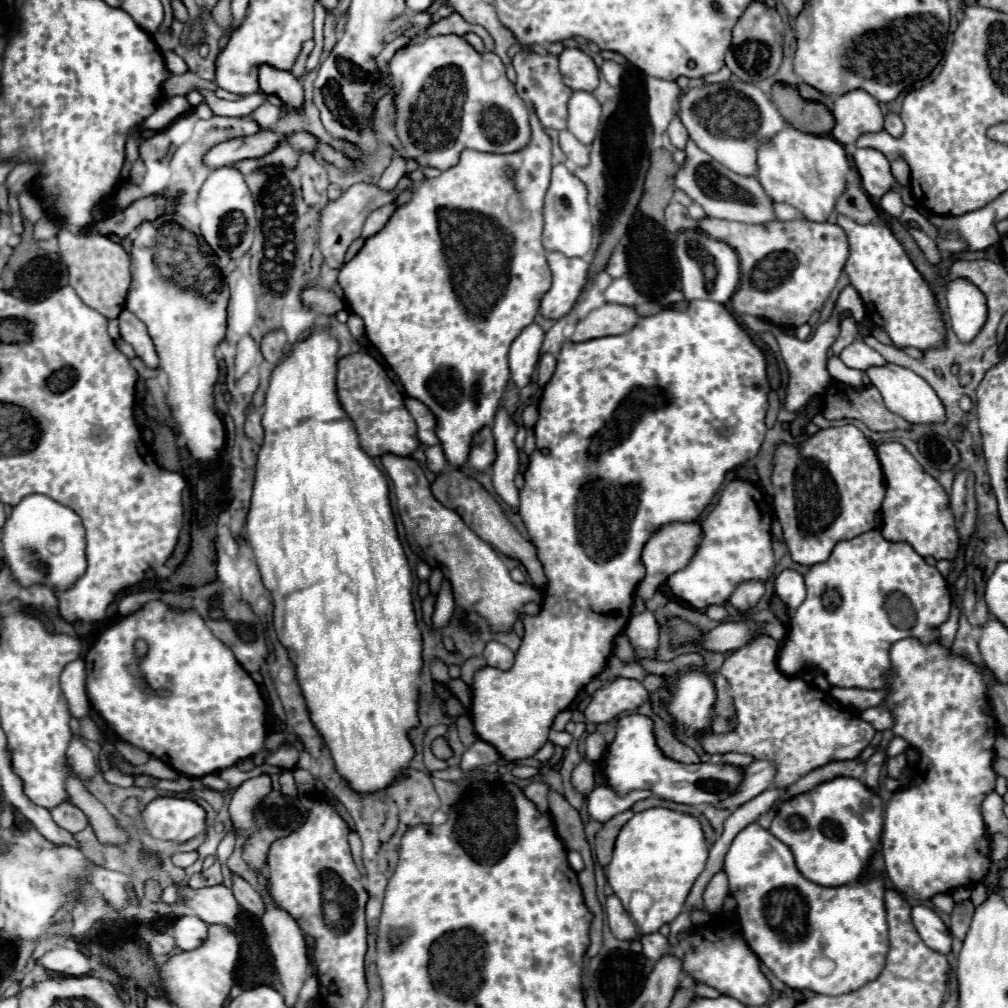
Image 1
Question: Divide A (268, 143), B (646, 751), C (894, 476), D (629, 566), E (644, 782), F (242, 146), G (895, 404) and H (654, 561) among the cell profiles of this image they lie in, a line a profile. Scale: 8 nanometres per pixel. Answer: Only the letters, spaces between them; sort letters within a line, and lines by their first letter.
A F
B E
C
D
G
H

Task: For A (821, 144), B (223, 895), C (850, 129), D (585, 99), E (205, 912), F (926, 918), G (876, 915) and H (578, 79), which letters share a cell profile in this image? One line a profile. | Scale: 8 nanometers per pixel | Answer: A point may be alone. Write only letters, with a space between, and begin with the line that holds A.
A
B E
C
D
F
G
H

